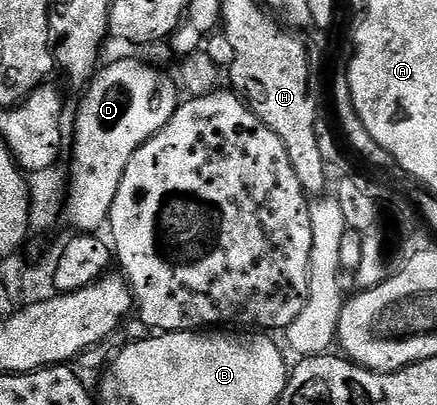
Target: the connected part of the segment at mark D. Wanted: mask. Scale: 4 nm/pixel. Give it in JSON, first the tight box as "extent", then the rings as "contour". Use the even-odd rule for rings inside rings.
{"extent":[64,60,178,234],"contour":[[[117,60],[102,67],[84,89],[77,129],[73,132],[73,169],[67,172],[68,191],[64,219],[81,234],[93,234],[106,227],[111,202],[123,182],[127,162],[175,114],[178,85],[141,60]]]}

